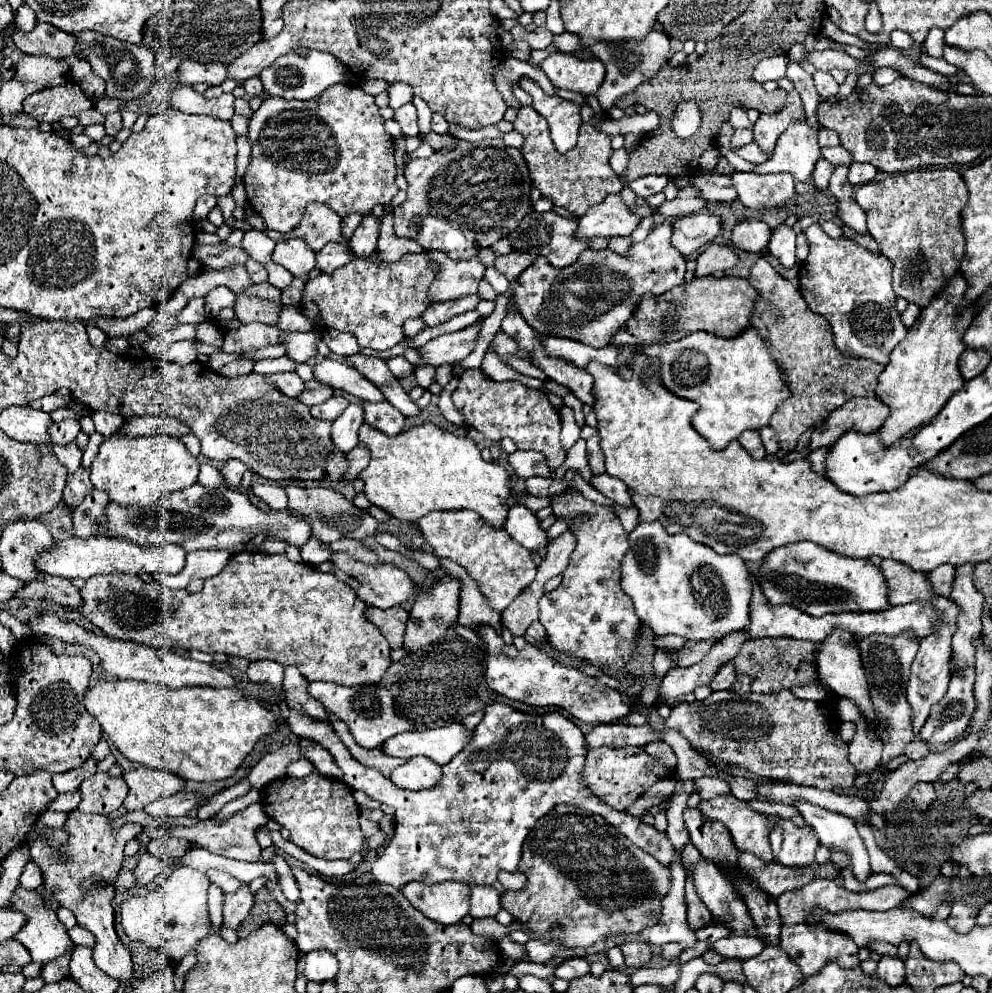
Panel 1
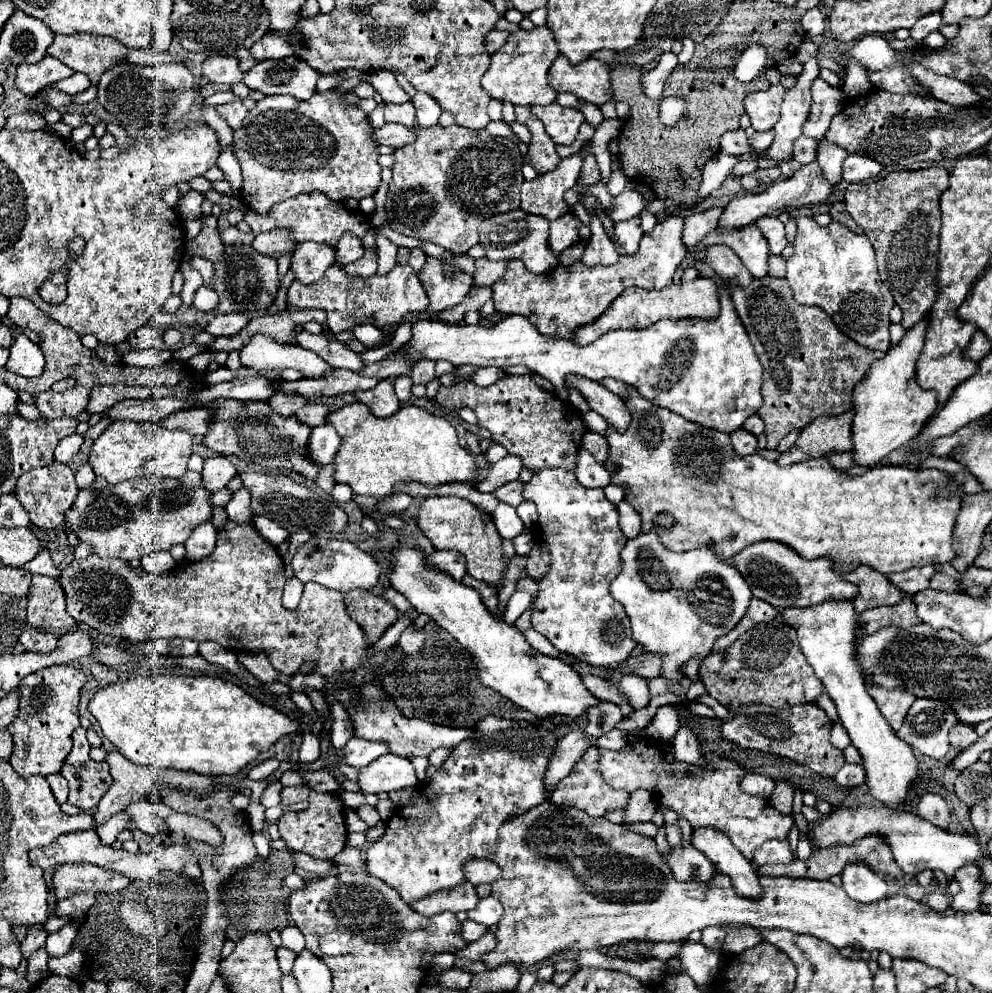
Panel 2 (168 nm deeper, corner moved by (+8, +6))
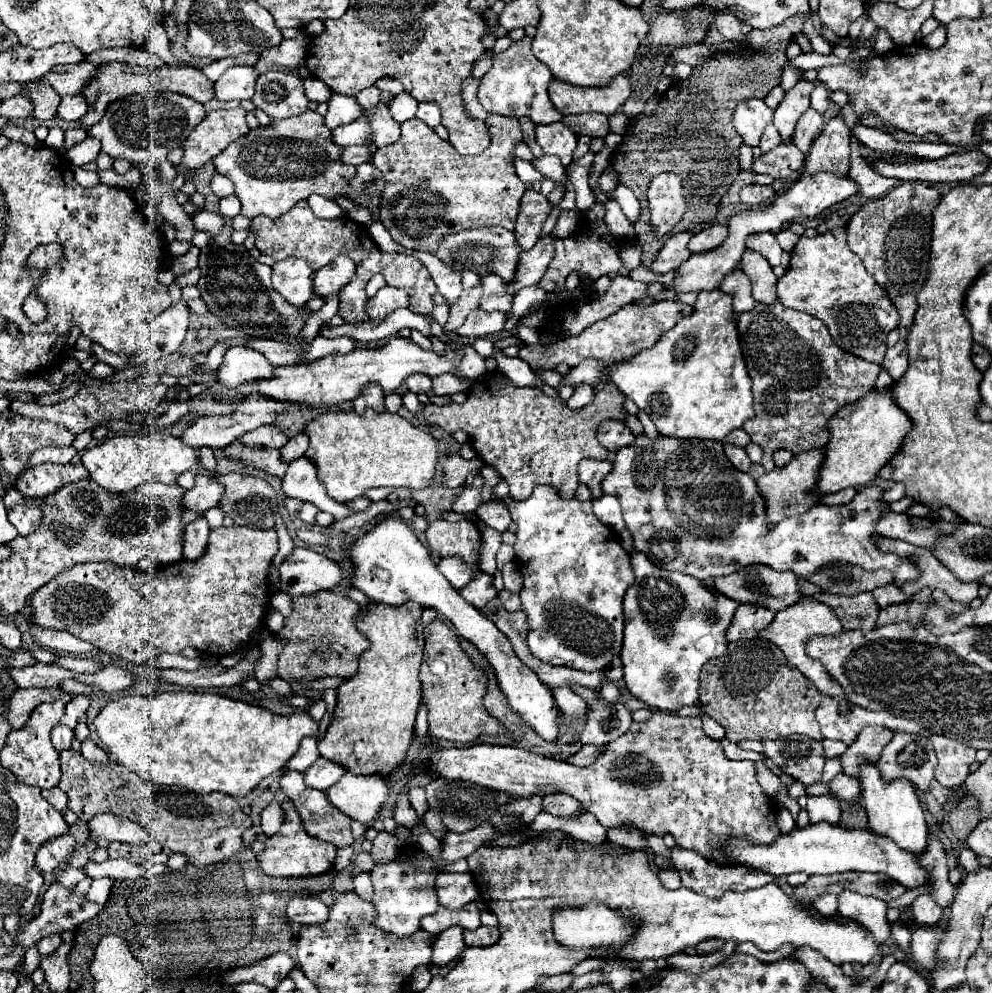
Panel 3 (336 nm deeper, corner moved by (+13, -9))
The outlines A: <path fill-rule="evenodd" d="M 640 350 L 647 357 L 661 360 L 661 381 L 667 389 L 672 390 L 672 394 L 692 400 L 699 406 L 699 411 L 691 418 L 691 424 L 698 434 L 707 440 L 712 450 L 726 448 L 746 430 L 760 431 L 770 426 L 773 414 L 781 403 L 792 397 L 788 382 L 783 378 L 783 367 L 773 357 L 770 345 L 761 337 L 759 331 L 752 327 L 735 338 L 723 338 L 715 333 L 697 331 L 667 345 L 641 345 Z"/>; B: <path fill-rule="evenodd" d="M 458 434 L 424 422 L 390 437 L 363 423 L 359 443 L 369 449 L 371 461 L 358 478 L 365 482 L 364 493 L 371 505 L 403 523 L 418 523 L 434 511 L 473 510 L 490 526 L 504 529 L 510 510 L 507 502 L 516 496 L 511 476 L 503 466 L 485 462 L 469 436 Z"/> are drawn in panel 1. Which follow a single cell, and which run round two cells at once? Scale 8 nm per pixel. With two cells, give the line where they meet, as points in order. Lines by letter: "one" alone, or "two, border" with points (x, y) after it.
A: one
B: one

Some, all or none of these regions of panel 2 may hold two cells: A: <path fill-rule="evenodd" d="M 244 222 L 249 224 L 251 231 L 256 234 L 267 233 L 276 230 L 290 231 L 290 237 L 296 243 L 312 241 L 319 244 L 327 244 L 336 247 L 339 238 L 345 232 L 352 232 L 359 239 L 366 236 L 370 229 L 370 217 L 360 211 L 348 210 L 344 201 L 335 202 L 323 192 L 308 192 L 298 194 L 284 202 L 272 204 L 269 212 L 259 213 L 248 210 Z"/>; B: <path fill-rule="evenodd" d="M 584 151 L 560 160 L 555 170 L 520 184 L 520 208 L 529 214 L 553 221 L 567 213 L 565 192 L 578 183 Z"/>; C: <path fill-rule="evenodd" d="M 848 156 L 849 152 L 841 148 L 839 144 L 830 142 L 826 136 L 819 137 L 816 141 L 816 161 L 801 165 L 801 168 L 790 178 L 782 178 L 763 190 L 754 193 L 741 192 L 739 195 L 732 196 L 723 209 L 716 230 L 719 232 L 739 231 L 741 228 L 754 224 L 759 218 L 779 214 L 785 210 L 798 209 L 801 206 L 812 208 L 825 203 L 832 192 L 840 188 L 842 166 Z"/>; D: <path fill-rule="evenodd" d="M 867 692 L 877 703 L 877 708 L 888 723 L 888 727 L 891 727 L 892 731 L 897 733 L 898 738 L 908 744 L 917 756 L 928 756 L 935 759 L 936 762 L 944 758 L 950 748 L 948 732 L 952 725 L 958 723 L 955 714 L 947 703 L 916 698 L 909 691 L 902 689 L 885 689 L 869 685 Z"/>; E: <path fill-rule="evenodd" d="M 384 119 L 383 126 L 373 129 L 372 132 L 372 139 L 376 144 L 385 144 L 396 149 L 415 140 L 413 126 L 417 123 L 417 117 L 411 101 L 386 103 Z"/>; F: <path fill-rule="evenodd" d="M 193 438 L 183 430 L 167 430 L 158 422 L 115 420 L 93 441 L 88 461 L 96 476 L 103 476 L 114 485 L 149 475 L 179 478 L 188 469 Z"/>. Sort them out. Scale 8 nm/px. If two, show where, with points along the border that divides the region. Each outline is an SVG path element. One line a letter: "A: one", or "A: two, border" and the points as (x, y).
A: one
B: one
C: two, border (816, 160), (826, 178), (838, 185)
D: two, border (916, 698), (910, 704), (902, 724), (895, 732)
E: two, border (385, 123), (394, 122), (412, 127)
F: one

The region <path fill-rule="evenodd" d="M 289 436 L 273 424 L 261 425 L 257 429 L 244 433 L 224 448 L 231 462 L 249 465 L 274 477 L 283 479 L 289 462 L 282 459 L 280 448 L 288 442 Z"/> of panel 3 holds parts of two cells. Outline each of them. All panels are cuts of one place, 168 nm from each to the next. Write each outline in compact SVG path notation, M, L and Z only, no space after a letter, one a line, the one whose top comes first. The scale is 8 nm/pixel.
M273 424L261 425L240 437L243 446L271 447L280 450L288 442L289 436Z
M236 438L223 450L230 462L249 465L254 469L258 469L258 471L266 473L266 475L279 477L280 479L283 479L287 467L289 467L289 462L282 459L280 450L271 447L243 446L240 438Z

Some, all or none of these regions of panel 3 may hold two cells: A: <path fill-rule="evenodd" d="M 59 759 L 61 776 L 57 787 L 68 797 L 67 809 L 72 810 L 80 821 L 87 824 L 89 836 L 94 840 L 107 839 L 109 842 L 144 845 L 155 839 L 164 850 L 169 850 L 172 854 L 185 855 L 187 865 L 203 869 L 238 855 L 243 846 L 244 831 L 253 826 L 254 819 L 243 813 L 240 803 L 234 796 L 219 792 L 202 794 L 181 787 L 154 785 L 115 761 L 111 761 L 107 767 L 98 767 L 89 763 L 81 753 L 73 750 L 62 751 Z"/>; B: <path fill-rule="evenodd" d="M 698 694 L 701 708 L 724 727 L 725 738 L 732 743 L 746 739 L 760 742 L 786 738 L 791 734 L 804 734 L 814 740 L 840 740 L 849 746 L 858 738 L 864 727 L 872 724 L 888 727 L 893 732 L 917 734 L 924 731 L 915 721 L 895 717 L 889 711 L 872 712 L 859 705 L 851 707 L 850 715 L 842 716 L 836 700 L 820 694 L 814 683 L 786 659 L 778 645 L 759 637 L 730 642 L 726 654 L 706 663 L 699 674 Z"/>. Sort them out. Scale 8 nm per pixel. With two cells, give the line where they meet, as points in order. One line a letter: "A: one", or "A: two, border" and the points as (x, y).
A: two, border (87, 824), (96, 814), (112, 812), (137, 822), (153, 838)
B: two, border (823, 696), (814, 711), (815, 720), (823, 739)

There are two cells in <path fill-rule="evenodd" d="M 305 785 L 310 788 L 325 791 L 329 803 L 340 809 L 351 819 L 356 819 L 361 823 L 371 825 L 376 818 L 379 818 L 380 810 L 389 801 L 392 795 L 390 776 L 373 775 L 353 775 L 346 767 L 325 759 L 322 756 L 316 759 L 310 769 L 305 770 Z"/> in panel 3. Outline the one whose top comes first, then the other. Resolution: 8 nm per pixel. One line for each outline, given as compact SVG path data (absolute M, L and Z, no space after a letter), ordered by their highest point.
M320 756L310 769L305 770L305 785L327 791L327 788L338 783L338 780L342 779L343 775L347 773L349 773L349 770L340 763Z
M343 775L338 783L325 791L329 803L351 819L371 825L392 795L390 776Z

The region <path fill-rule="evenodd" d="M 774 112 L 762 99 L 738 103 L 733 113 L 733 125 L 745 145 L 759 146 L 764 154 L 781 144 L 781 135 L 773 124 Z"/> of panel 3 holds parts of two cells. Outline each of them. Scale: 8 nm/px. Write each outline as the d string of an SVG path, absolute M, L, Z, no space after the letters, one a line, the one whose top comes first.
M762 99L740 101L733 113L733 125L745 145L759 146L766 126L773 123L775 110L770 109Z
M770 123L770 125L766 126L766 130L764 131L764 134L762 134L762 138L760 138L759 147L762 149L762 154L764 154L776 148L781 142L782 138L776 130L776 126L774 126L773 123Z

